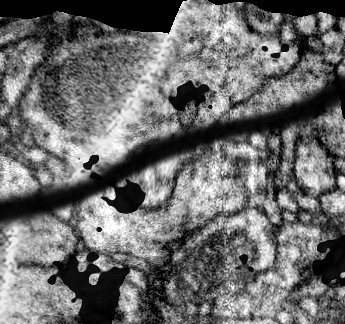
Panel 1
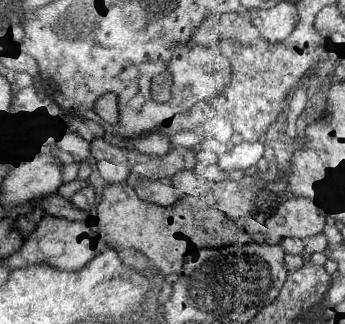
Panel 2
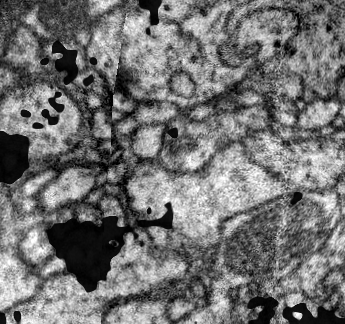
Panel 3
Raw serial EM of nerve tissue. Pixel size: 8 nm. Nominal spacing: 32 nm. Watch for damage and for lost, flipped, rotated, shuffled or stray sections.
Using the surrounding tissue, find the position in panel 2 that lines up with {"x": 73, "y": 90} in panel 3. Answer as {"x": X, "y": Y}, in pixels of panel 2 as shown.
{"x": 5, "y": 71}

